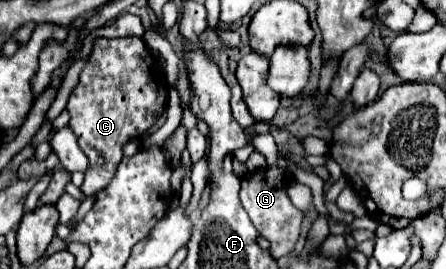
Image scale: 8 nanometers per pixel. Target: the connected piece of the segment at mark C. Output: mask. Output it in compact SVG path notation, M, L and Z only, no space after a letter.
M123 37L123 39L97 39L93 53L83 67L79 75L79 83L73 87L67 103L67 111L71 113L69 127L75 131L79 139L79 147L89 159L89 169L85 173L85 181L81 185L81 191L85 197L97 195L107 183L113 179L113 171L117 169L117 163L123 157L123 143L127 143L131 137L141 137L165 111L167 105L167 93L169 85L165 79L165 71L153 51L147 47L147 43L139 37Z

